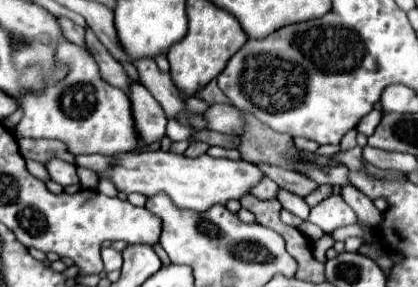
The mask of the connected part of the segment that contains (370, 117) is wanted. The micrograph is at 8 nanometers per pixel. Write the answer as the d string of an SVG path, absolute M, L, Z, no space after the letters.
M373 109L368 115L364 116L357 125L357 130L365 134L367 137L371 136L378 124L381 121L382 112Z

